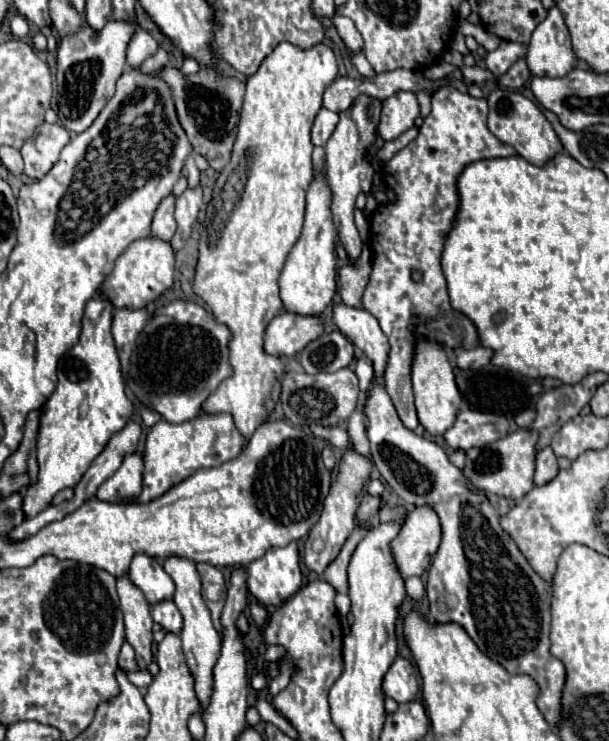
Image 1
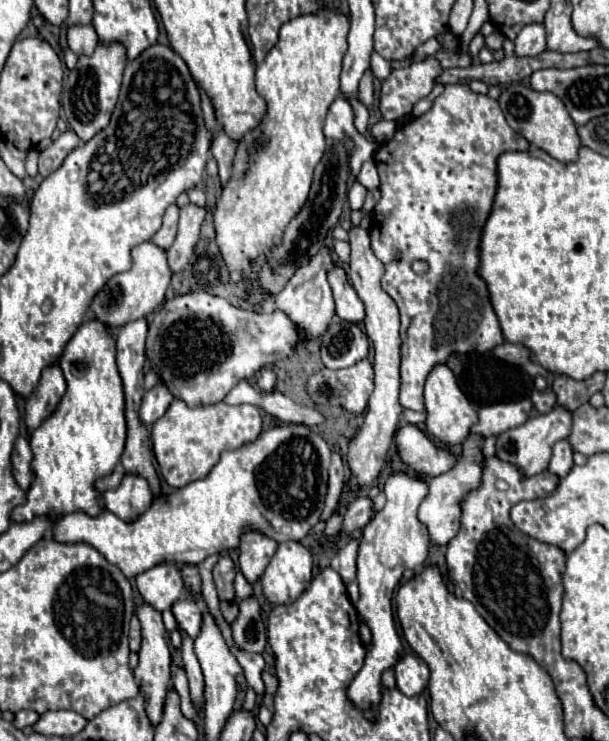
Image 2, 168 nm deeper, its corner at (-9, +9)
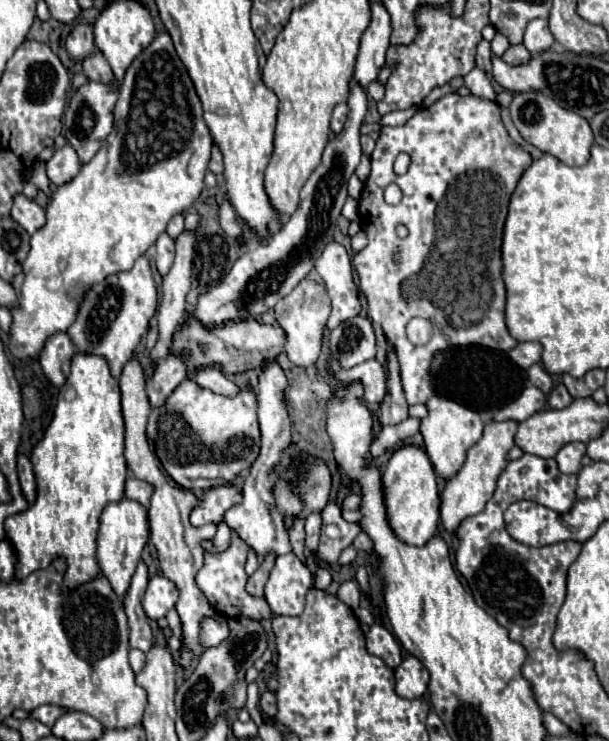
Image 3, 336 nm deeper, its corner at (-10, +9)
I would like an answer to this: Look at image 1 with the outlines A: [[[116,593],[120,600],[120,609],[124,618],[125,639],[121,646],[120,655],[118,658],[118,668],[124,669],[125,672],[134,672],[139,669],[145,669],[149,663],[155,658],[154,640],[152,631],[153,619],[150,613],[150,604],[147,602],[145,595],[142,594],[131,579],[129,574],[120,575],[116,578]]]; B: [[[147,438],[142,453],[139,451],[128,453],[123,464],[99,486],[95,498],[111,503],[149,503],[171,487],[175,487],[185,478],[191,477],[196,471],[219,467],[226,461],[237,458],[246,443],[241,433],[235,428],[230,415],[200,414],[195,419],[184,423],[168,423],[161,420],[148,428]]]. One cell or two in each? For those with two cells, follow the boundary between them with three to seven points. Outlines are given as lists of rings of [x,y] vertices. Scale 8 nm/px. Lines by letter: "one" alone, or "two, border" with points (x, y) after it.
A: two, border (126, 641), (133, 649), (139, 668)
B: two, border (143, 452), (141, 490), (132, 501)

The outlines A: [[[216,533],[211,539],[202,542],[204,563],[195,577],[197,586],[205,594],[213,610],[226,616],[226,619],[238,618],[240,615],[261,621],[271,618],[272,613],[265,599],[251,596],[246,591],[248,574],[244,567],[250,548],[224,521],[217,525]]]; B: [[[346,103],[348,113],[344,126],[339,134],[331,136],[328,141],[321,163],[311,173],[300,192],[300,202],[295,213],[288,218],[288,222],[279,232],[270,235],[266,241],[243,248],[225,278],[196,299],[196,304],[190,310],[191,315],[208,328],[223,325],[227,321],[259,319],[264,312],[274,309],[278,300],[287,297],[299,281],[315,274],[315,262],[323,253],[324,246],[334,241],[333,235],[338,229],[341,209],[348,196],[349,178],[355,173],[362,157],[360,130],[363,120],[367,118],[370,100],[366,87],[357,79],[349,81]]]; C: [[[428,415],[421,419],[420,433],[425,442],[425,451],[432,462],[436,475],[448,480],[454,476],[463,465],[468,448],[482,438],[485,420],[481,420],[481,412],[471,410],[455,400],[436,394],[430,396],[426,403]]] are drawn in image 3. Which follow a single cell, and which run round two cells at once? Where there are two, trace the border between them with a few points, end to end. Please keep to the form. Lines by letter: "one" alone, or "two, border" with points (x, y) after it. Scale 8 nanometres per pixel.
A: two, border (232, 531), (230, 544), (225, 549), (220, 552), (204, 553)
B: one
C: one

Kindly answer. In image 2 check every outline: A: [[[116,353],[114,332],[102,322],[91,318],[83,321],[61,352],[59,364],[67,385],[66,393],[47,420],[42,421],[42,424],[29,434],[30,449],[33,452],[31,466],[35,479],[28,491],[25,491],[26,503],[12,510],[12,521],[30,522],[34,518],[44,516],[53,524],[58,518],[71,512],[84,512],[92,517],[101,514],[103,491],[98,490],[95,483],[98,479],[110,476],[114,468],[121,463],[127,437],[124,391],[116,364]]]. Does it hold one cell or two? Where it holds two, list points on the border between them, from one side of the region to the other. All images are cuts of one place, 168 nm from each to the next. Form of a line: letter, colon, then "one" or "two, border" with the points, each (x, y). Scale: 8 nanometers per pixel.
A: one

